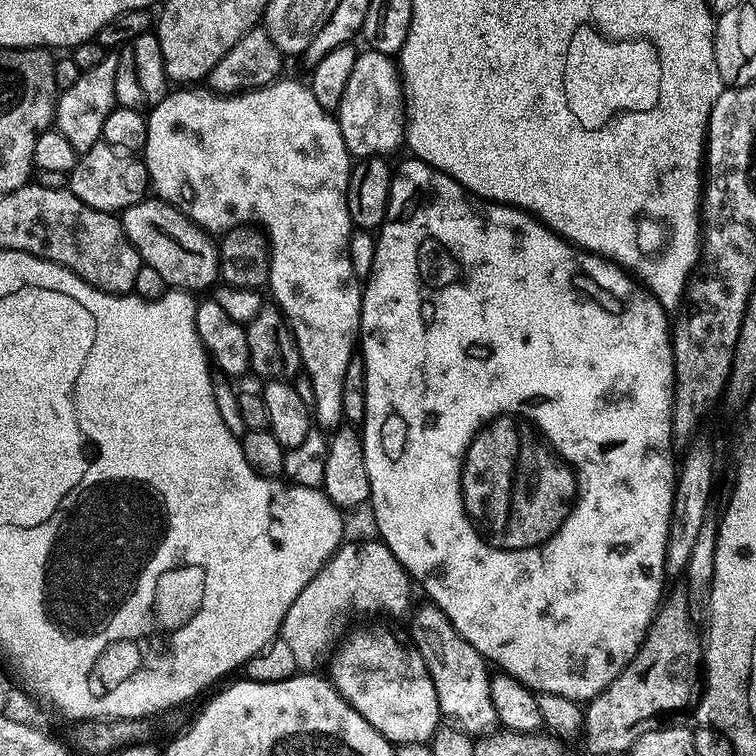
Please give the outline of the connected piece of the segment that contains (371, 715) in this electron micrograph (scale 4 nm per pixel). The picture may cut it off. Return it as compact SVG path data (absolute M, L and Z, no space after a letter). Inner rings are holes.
M352 636L344 645L335 649L331 657L332 676L330 683L340 697L351 706L374 730L382 733L393 745L404 743L428 744L442 722L442 713L434 682L426 670L426 662L415 647L403 644L396 636Z

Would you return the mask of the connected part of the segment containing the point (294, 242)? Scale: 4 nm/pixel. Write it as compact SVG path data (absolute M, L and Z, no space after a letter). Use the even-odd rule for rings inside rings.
M277 79L265 88L255 88L252 92L242 92L234 96L221 96L211 91L204 92L176 92L169 91L147 113L148 137L142 151L142 161L148 168L150 188L159 199L173 204L180 211L187 214L191 220L201 228L212 234L224 234L229 228L240 224L255 222L267 233L268 243L271 247L271 264L268 270L267 287L272 287L272 296L281 312L284 313L296 337L296 345L300 351L300 363L303 371L308 372L311 385L314 388L314 400L310 405L314 413L315 423L321 424L329 430L340 428L345 419L342 406L342 382L346 373L346 366L358 348L360 335L360 298L362 295L362 280L355 276L351 265L348 244L354 233L354 225L348 213L348 176L352 173L353 161L346 142L340 133L340 121L331 112L325 112L318 106L318 98L314 98L311 87L307 83L299 84L296 80Z

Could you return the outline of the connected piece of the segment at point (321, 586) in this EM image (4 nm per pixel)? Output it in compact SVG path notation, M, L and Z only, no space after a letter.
M368 539L366 541L346 542L333 553L333 556L325 563L324 567L312 577L310 583L299 592L298 598L286 612L283 626L279 635L288 644L294 654L297 669L304 672L315 671L315 668L324 658L331 655L335 647L336 626L346 626L355 622L358 614L374 614L376 612L398 612L408 600L408 584L410 578L404 568L393 556L383 541Z

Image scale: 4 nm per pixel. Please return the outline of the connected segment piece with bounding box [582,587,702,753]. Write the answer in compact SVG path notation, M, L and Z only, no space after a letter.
M676 588L673 592L671 589L661 599L660 607L656 610L656 616L652 620L652 625L648 627L640 649L622 670L622 674L618 674L618 678L610 682L610 686L606 686L606 690L602 690L600 696L587 701L582 730L584 734L588 734L588 744L594 751L623 753L632 745L634 734L647 729L655 716L668 716L671 712L687 706L688 699L692 696L692 687L698 684L698 673L702 668L702 636L701 633L700 636L696 633L696 624L692 621L689 593L681 588Z

